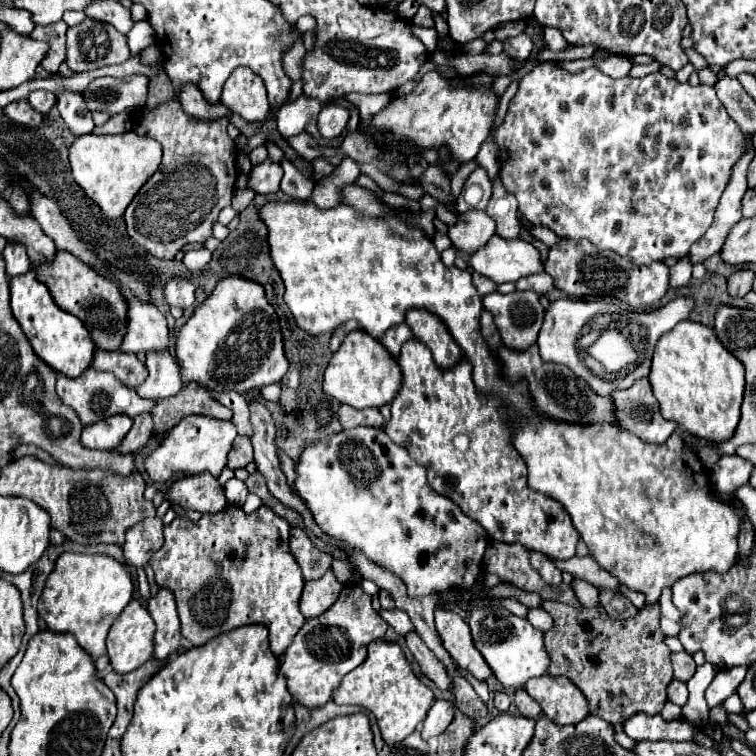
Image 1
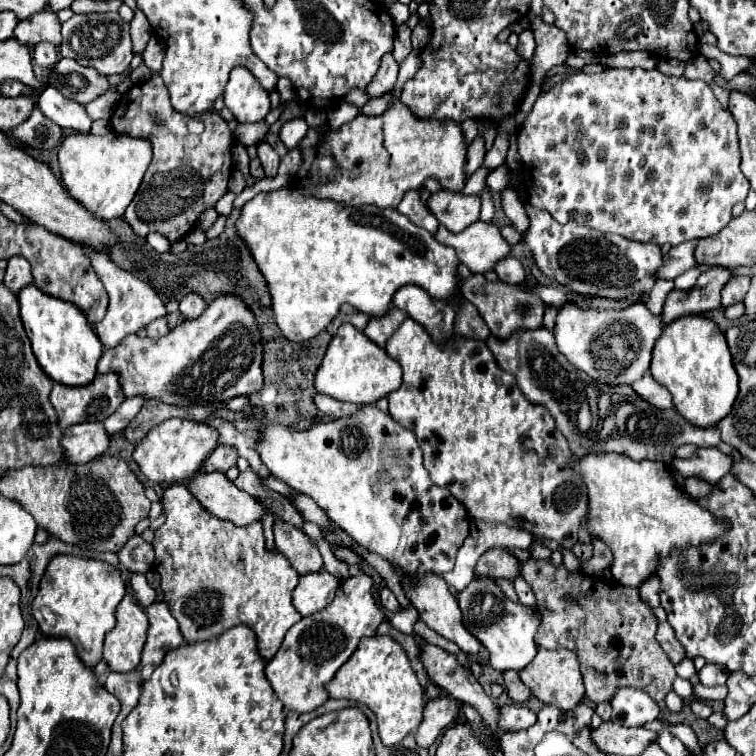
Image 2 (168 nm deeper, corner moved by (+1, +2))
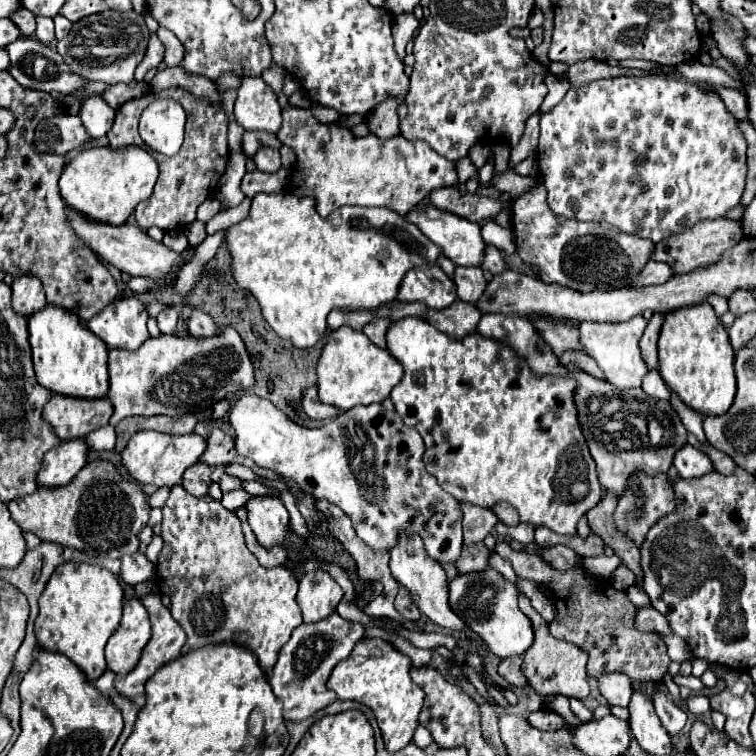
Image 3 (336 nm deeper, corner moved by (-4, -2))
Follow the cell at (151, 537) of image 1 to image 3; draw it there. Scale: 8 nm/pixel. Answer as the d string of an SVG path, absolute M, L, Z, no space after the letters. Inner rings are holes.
M132 553L122 557L122 571L120 571L120 579L128 585L136 585L142 583L146 579L152 579L156 573L156 567L146 559L146 555Z

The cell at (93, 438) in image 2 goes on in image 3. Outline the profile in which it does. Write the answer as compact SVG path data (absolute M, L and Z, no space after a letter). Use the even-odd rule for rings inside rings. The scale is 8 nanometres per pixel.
M84 439L66 441L54 447L42 459L42 465L36 473L40 487L62 487L74 479L74 475L86 465L86 443Z

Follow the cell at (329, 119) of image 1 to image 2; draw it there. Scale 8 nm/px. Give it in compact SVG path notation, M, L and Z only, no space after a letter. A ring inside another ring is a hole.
M385 55L375 79L365 87L365 93L369 95L369 99L377 99L383 93L387 93L397 81L397 73L399 73L399 65L395 63L393 55Z

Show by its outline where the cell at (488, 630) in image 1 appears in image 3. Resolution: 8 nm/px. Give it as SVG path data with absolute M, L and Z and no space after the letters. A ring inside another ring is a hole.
M488 567L486 571L476 573L458 573L448 581L450 587L450 607L454 613L482 637L488 649L500 659L526 653L534 641L534 631L530 619L518 609L518 589L514 583L504 579L496 569Z

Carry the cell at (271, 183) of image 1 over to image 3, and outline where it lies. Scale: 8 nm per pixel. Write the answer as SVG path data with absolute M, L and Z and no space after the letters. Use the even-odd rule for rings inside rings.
M260 147L252 159L254 159L258 171L264 171L264 173L276 173L276 171L280 169L280 153L278 153L278 149L272 149L272 147Z

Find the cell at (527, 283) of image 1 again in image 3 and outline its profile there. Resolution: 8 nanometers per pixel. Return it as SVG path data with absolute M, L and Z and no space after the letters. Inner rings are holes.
M486 245L486 251L484 251L484 261L482 261L482 269L488 269L490 273L498 273L502 269L506 269L506 263L504 263L504 257L502 253L492 247L492 245Z

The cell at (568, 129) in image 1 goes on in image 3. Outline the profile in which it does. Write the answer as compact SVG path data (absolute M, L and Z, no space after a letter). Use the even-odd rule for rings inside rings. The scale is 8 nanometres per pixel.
M612 77L568 89L564 99L552 111L542 115L536 161L548 189L548 205L554 213L580 221L604 221L622 229L624 233L658 243L674 233L682 233L682 229L694 227L700 219L722 217L728 209L740 203L746 179L746 139L738 129L738 119L726 111L726 105L722 105L716 93L702 93L702 89L694 89L694 85L682 85L680 81L666 81L656 77Z

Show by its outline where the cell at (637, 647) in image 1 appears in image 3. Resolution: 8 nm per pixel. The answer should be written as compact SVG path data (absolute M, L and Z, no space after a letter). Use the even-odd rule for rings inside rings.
M498 541L496 547L494 547L494 551L500 557L504 557L506 561L512 563L514 571L518 573L518 577L524 577L524 579L536 581L540 585L546 585L546 589L554 595L554 607L558 611L556 611L554 621L550 623L550 633L554 637L558 637L558 639L574 643L576 647L584 649L590 655L590 661L588 661L588 675L590 677L596 679L602 673L618 671L618 673L628 675L634 681L662 683L664 671L668 669L668 663L670 663L670 657L666 653L666 645L662 643L662 639L656 633L640 633L640 631L634 629L634 609L636 607L628 601L628 597L626 597L624 591L618 591L612 585L602 583L602 581L590 577L590 573L586 573L586 569L582 569L582 567L576 567L572 571L558 571L558 569L550 567L548 563L544 563L536 553L522 551L522 549L518 549L518 547L514 547L514 545L506 543L506 541Z

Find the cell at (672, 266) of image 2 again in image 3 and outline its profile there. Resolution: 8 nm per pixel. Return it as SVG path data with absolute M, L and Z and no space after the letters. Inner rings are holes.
M648 261L644 265L644 269L638 273L638 277L634 281L630 281L630 287L634 289L642 289L646 285L662 285L672 277L672 269L666 263L658 263L658 261Z

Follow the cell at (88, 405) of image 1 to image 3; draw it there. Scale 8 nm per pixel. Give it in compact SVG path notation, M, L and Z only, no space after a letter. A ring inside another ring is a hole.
M52 395L42 411L42 419L52 427L60 441L86 437L90 431L108 425L112 405L108 399L74 399Z

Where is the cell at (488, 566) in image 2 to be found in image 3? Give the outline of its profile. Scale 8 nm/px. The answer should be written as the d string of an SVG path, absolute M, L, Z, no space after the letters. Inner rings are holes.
M474 543L470 547L462 545L462 553L456 559L456 569L460 573L472 573L478 569L486 569L488 567L488 549L484 543Z

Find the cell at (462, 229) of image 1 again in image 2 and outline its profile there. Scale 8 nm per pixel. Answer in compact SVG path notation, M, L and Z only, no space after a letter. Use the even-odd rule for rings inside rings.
M439 191L431 195L429 209L437 217L441 225L445 225L451 233L461 233L469 225L479 221L481 201L477 195L461 195L451 191Z

